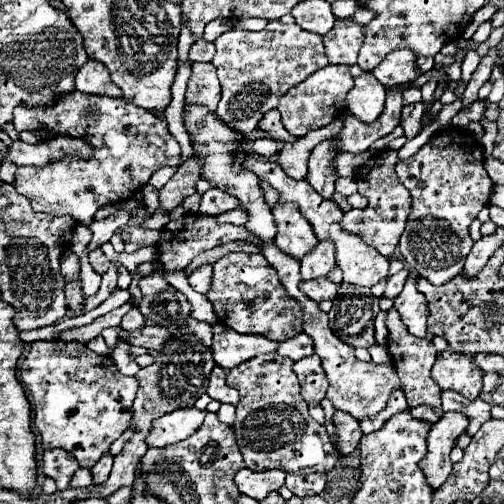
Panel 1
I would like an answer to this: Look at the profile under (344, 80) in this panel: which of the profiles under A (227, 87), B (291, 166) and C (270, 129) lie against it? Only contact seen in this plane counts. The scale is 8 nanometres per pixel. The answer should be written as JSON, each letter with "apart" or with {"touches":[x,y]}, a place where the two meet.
{"A":{"touches":[300,82]},"B":{"touches":[317,129]},"C":{"touches":[284,126]}}

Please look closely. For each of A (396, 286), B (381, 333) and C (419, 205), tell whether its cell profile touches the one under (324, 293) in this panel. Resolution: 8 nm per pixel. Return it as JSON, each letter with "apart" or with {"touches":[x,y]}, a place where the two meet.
{"A":"apart","B":"apart","C":"apart"}

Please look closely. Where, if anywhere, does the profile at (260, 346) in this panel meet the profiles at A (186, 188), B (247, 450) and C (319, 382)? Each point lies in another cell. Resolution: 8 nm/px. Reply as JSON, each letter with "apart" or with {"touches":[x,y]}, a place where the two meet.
{"A":"apart","B":{"touches":[250,359]},"C":"apart"}

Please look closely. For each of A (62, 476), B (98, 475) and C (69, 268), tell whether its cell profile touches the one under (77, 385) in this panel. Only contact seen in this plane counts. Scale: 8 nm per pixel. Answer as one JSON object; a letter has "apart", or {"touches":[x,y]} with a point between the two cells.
{"A":{"touches":[67,452]},"B":{"touches":[98,460]},"C":"apart"}

